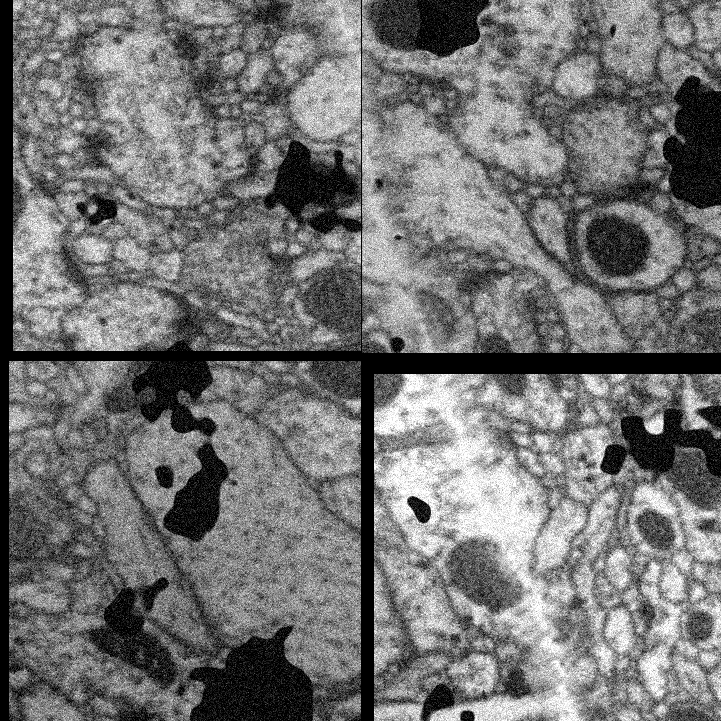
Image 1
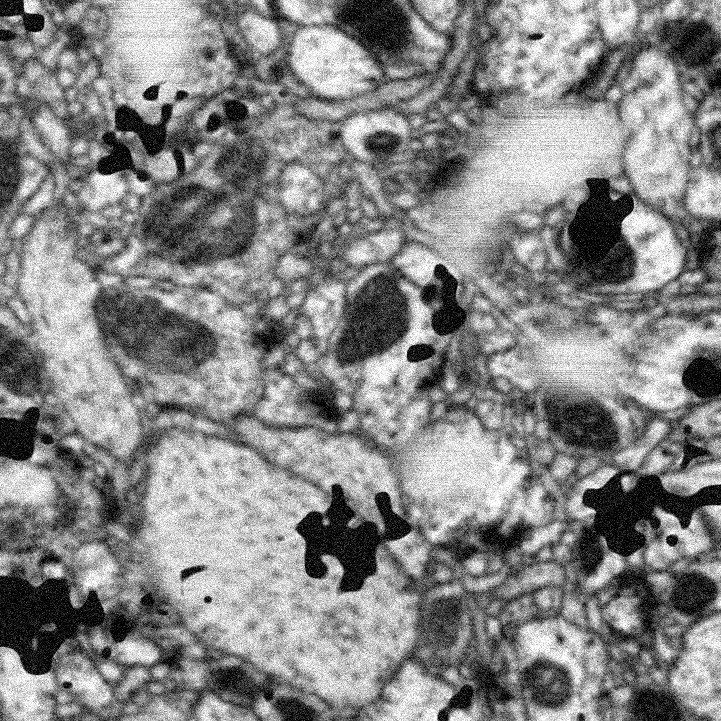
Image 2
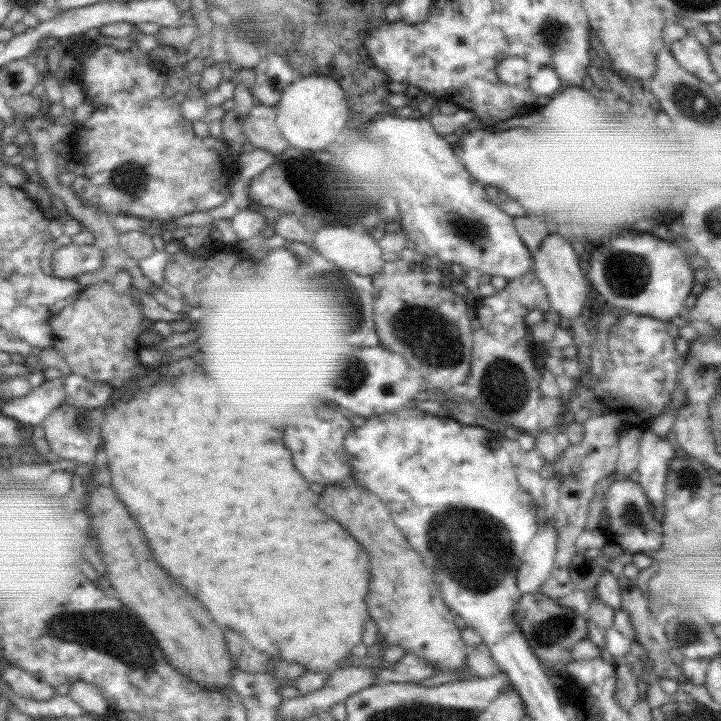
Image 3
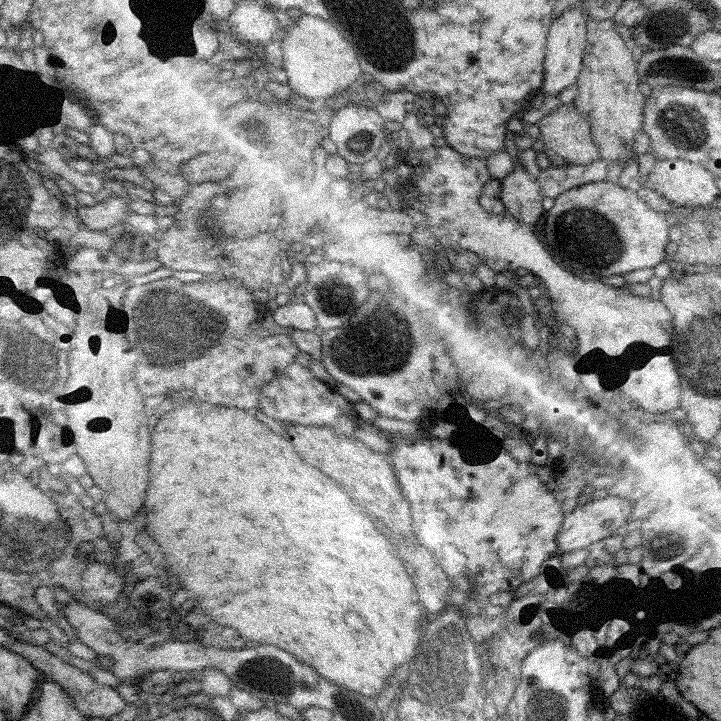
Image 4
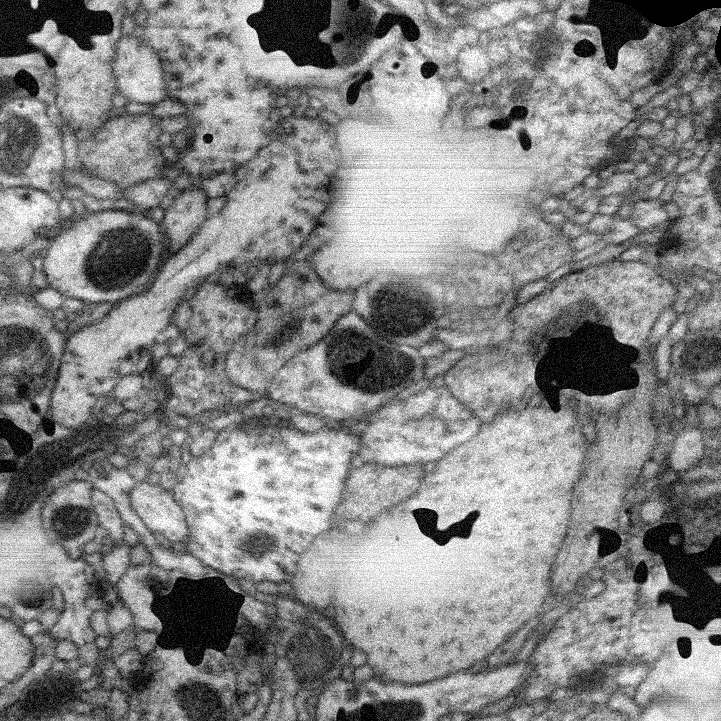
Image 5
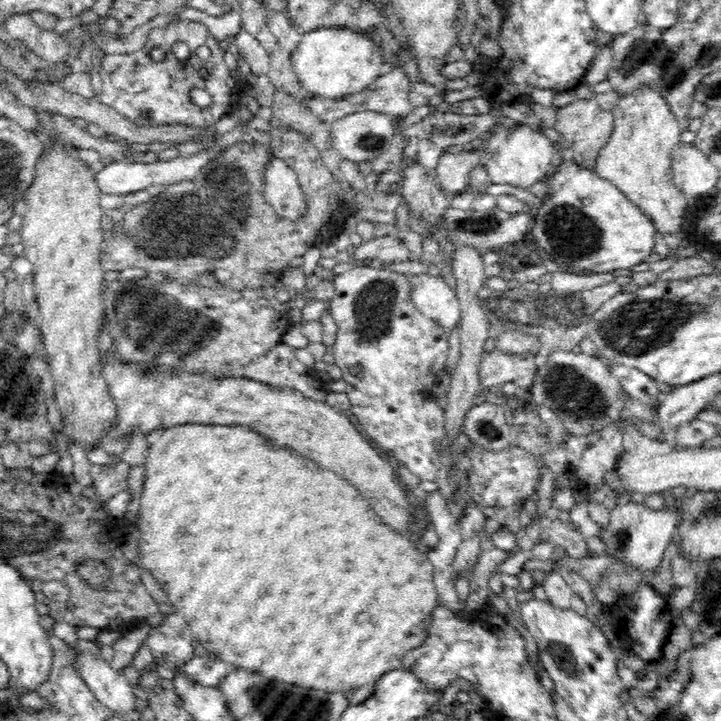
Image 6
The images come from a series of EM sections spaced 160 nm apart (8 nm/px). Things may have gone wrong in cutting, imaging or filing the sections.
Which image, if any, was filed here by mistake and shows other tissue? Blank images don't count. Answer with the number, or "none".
none

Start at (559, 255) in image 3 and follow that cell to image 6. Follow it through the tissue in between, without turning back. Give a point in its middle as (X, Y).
(519, 156)

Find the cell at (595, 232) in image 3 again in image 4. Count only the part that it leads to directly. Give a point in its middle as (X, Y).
(567, 136)

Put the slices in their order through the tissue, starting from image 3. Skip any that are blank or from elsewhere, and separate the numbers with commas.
3, 1, 5, 4, 2, 6

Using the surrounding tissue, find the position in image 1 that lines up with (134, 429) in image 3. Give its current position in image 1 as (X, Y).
(147, 440)

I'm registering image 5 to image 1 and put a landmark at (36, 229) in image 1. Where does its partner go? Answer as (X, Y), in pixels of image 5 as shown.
(701, 208)

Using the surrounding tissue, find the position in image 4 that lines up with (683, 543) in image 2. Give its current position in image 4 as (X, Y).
(696, 551)

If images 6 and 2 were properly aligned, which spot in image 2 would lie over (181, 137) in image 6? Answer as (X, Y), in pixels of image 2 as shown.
(183, 123)

